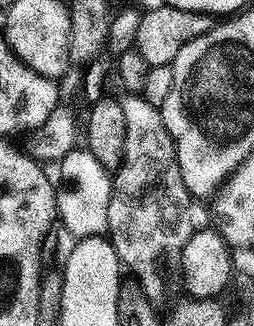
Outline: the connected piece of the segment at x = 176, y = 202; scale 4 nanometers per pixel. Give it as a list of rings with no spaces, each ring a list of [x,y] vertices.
[[[141,94],[123,95],[121,101],[124,106],[124,154],[122,165],[112,176],[106,232],[119,261],[125,267],[126,264],[130,267],[132,275],[139,276],[134,278],[141,281],[147,293],[154,294],[158,288],[158,271],[169,260],[177,261],[188,238],[192,238],[192,234],[203,227],[202,212],[194,205],[197,204],[195,197],[191,196],[190,191],[184,186],[178,155],[174,149],[174,139],[164,126],[161,107],[148,102]]]

